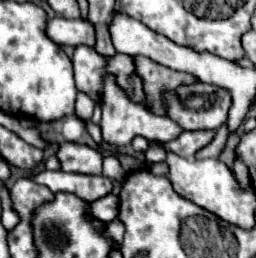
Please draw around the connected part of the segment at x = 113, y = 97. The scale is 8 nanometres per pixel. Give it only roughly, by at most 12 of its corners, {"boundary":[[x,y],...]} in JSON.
{"boundary":[[104,76],[102,138],[168,142],[184,132],[168,116],[136,104]]}

